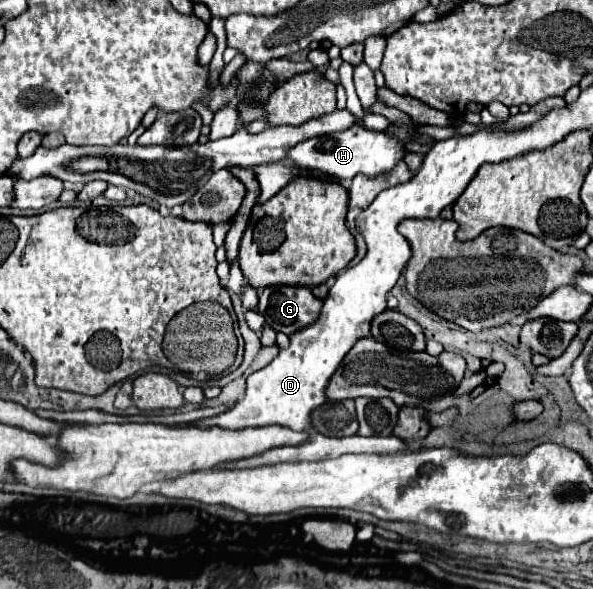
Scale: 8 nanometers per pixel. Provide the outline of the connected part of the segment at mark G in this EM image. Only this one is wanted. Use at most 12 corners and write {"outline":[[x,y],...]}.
{"outline":[[308,286],[264,288],[258,312],[288,336],[314,324],[322,300]]}

